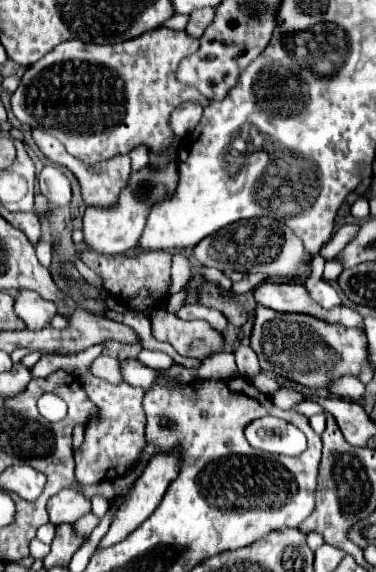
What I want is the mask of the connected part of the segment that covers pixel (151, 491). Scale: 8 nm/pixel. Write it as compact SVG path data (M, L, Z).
M175 448L175 450L169 450L169 452L159 452L159 454L155 454L155 456L151 456L149 458L149 462L147 462L147 466L145 466L145 470L143 470L143 474L137 478L137 482L135 482L135 490L133 490L133 494L131 494L131 498L129 498L129 502L125 502L125 506L117 512L117 516L113 518L113 522L111 522L111 528L109 528L109 532L101 538L101 542L99 542L99 548L107 548L107 546L111 546L111 544L107 544L107 542L121 542L127 534L131 534L143 520L147 520L151 514L153 514L153 510L159 506L159 502L161 502L161 498L163 498L163 494L165 494L165 490L167 490L167 486L177 478L177 474L179 474L179 468L181 468L181 452Z

